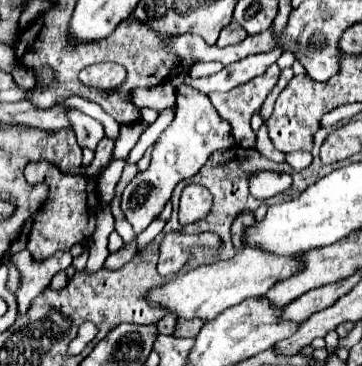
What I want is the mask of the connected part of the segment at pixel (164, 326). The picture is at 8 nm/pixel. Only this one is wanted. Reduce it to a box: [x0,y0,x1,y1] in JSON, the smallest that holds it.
[156,313,176,335]

